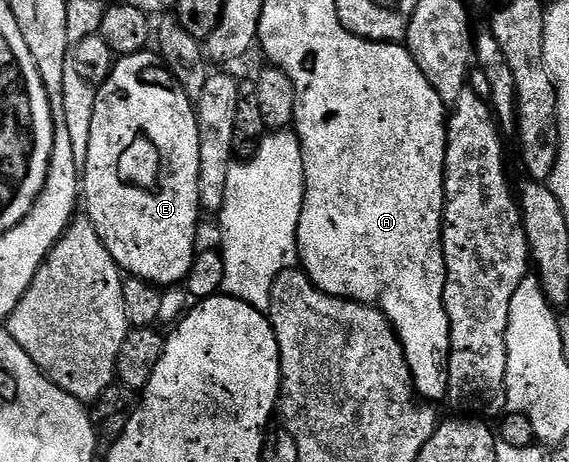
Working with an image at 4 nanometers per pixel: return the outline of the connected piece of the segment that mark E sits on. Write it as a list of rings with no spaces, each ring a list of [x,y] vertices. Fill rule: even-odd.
[[[143,50],[123,56],[114,65],[109,78],[97,89],[95,109],[92,110],[91,140],[88,142],[86,171],[80,176],[80,192],[84,197],[84,212],[96,226],[102,244],[112,254],[123,273],[135,280],[147,280],[149,284],[159,286],[178,286],[185,281],[196,255],[194,243],[198,240],[198,214],[200,215],[200,131],[197,129],[198,113],[186,90],[175,80],[166,68],[160,55],[150,50]]]

